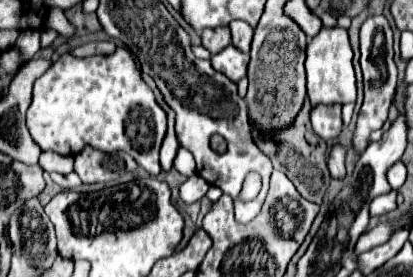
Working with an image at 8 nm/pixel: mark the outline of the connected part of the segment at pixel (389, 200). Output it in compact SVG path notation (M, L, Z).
M396 191L380 195L370 203L372 215L384 215L386 211L392 211L392 209L396 209Z

